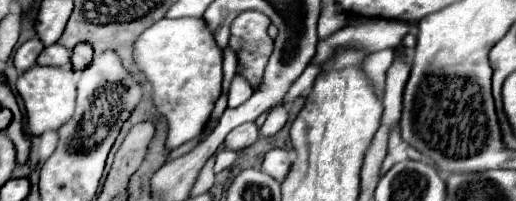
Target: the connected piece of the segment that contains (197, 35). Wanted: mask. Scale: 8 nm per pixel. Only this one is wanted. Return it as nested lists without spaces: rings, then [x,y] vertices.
[[[162,18],[162,20],[158,20],[154,26],[150,26],[142,34],[142,38],[138,38],[138,44],[134,48],[134,60],[136,60],[138,68],[146,74],[146,80],[152,86],[154,104],[156,104],[158,112],[164,114],[168,120],[170,132],[168,132],[166,146],[170,150],[174,150],[174,148],[182,146],[184,142],[196,138],[208,124],[214,104],[222,94],[222,50],[218,48],[214,34],[208,28],[208,24],[204,22],[204,18],[178,18],[178,20]]]

